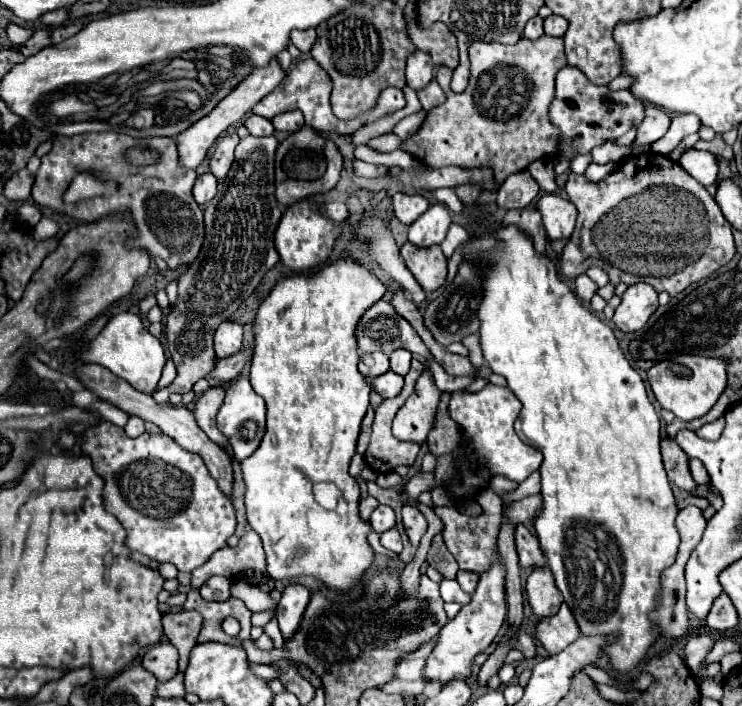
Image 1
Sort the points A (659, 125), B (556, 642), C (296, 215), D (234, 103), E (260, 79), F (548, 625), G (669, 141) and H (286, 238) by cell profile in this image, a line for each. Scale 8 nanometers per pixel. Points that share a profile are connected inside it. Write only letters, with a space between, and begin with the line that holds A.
A
B F
C H
D E
G

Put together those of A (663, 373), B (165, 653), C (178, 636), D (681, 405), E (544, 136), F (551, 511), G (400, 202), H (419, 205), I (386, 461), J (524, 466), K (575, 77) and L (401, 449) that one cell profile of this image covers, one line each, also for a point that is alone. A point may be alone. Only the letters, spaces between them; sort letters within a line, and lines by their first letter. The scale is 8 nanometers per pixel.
A D
B
C
E
F
G H
I L
J
K

